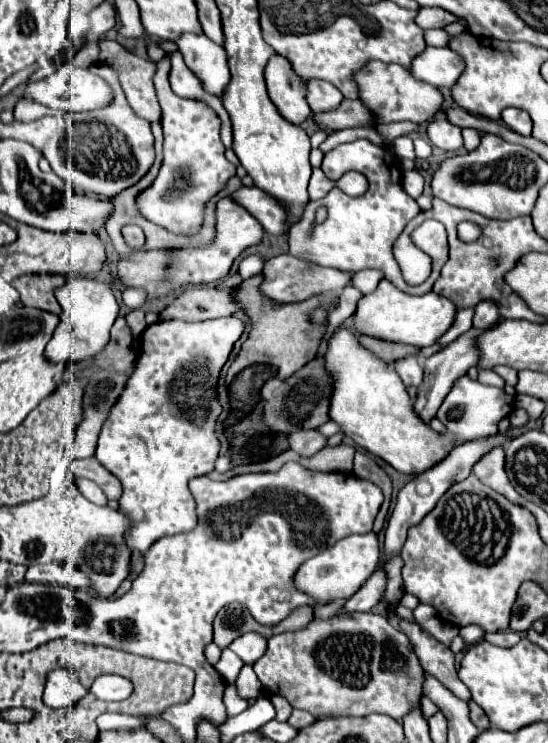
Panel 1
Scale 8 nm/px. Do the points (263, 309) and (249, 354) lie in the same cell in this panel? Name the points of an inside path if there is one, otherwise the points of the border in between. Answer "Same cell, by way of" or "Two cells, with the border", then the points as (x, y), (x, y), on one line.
Same cell, by way of (258, 332)

